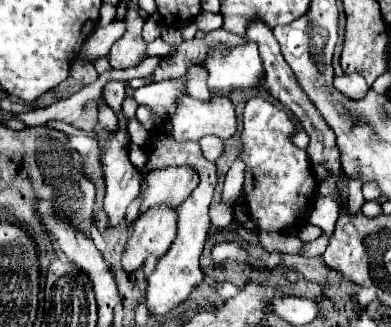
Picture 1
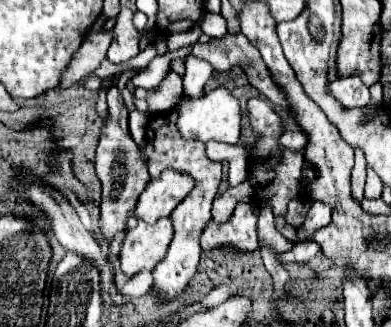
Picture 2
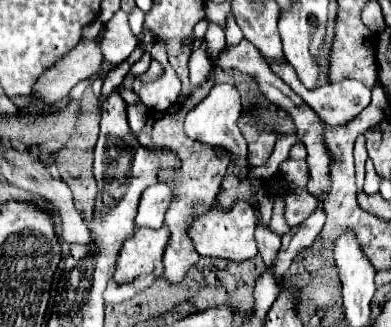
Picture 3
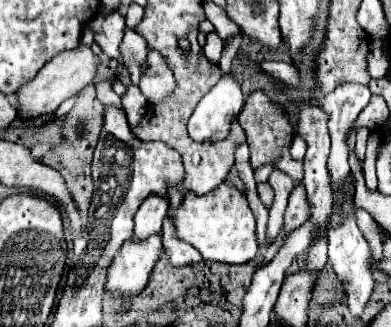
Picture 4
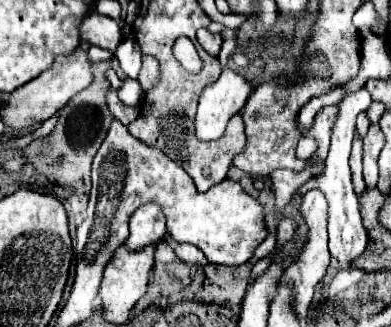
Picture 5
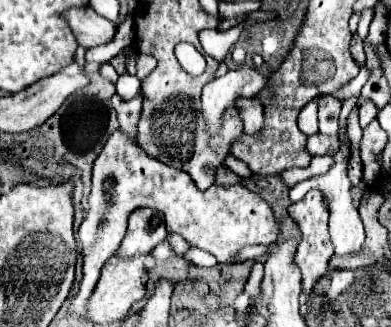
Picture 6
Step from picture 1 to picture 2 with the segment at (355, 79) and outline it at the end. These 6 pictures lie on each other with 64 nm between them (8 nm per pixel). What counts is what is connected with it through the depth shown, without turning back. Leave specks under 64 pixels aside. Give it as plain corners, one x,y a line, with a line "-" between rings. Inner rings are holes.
346,76
346,78
336,78
330,82
330,92
340,100
342,106
346,108
356,108
356,106
366,106
370,102
370,92
368,86
358,78
358,76

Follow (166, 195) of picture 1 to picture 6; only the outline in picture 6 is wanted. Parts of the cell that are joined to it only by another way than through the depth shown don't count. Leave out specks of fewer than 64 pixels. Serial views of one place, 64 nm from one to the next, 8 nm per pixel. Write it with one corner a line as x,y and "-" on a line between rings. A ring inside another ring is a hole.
138,208
130,214
128,218
128,232
126,238
122,240
118,254
120,256
138,256
150,252
156,244
164,242
168,232
164,224
152,224
154,220
154,210
152,208

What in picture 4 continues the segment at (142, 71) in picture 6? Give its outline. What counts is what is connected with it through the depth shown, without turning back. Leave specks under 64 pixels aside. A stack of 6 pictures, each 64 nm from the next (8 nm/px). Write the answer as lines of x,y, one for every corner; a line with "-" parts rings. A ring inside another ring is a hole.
150,50
146,62
148,62
148,70
142,74
140,90
150,104
164,102
166,98
172,96
176,88
174,74
172,70
168,70
168,64
158,50

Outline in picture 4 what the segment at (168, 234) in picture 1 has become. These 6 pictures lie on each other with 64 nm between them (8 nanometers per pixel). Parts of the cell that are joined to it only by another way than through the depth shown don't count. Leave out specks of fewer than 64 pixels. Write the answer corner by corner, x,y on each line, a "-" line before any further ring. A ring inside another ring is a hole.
152,234
146,240
130,240
122,244
108,268
106,290
134,296
144,290
148,276
162,254
162,234

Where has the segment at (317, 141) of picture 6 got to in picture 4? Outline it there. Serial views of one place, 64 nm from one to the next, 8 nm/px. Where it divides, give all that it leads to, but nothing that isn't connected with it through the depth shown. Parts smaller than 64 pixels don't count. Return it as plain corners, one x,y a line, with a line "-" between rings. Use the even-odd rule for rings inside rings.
296,134
294,140
292,140
292,146
290,146
290,156
292,156
294,160
302,160
304,154
306,154
306,144
304,144
304,140

